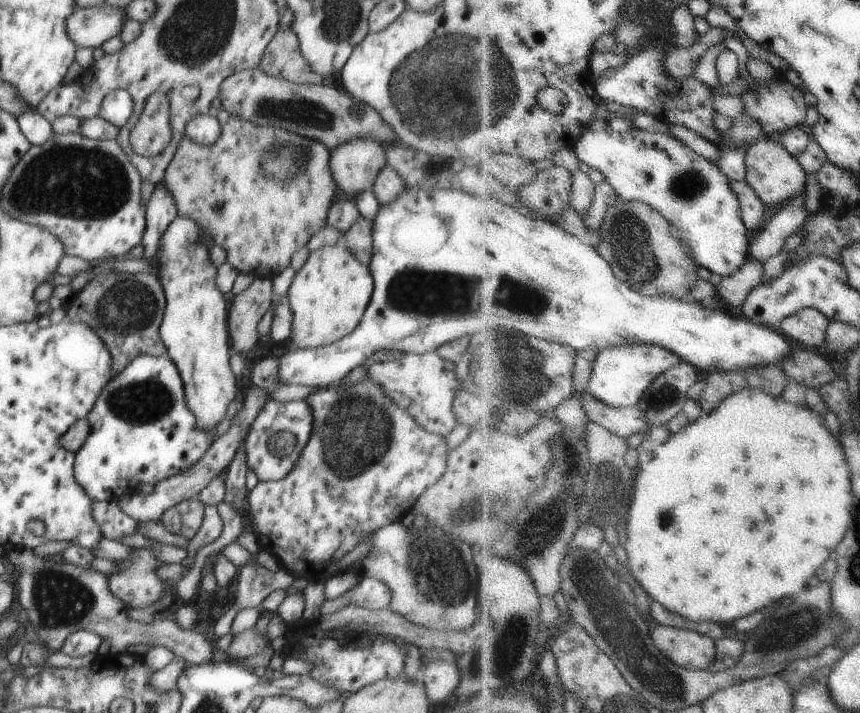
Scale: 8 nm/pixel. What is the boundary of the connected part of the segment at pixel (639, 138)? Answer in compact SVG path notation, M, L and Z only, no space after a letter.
M635 126L624 132L614 131L611 127L599 132L588 129L579 141L576 153L582 162L597 167L626 201L648 202L662 212L666 220L676 226L676 233L690 245L696 259L712 273L720 274L724 279L732 278L748 264L752 257L752 232L744 222L739 193L732 188L731 179L717 163L700 156L676 136L654 134Z

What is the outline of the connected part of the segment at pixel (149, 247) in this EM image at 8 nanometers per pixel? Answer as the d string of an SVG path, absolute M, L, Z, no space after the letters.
M164 180L154 187L145 206L146 230L142 237L144 254L142 259L152 260L160 248L160 236L168 228L168 224L177 216L177 206L170 194L170 190L164 186Z

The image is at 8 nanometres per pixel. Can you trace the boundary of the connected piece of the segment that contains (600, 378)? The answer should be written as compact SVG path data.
M624 344L604 349L596 360L588 389L598 400L612 408L631 407L639 404L644 393L660 376L684 362L684 358L676 352L656 344Z

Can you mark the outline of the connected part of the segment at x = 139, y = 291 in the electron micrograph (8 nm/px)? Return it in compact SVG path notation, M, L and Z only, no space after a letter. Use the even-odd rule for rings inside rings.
M108 272L92 276L80 290L62 303L65 318L84 321L104 341L112 357L112 372L122 372L140 354L168 356L160 338L160 325L166 308L166 297L159 278L148 272Z

